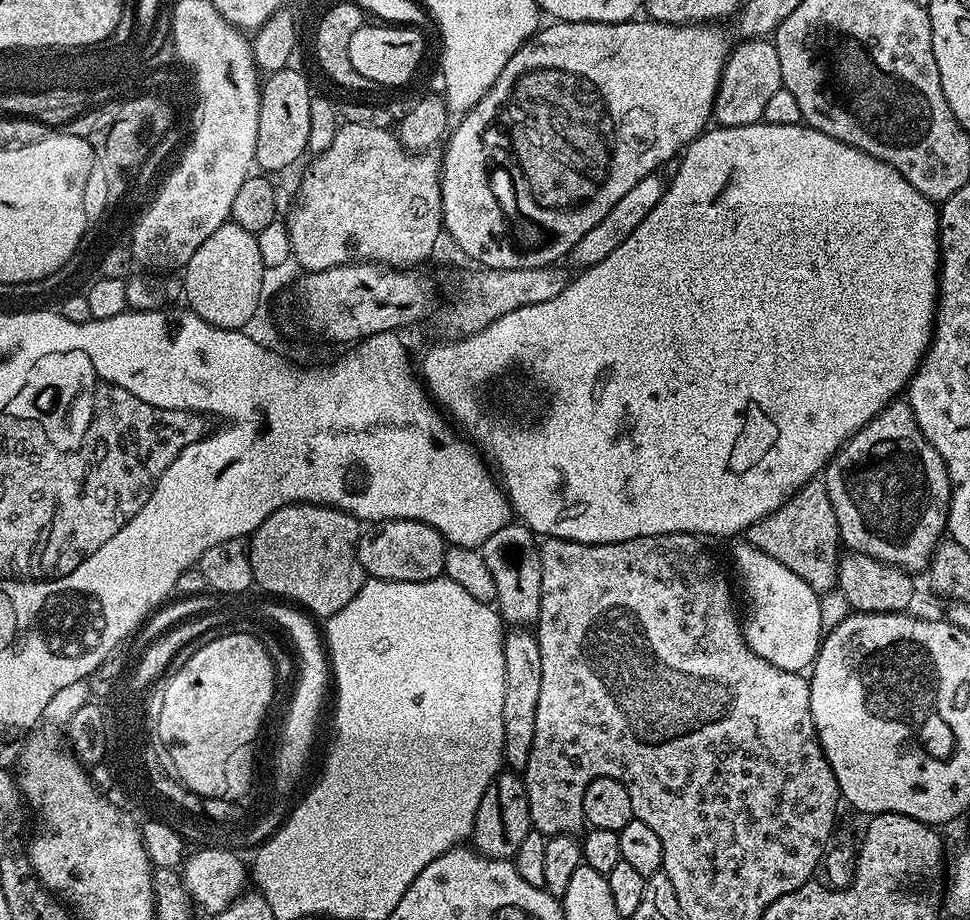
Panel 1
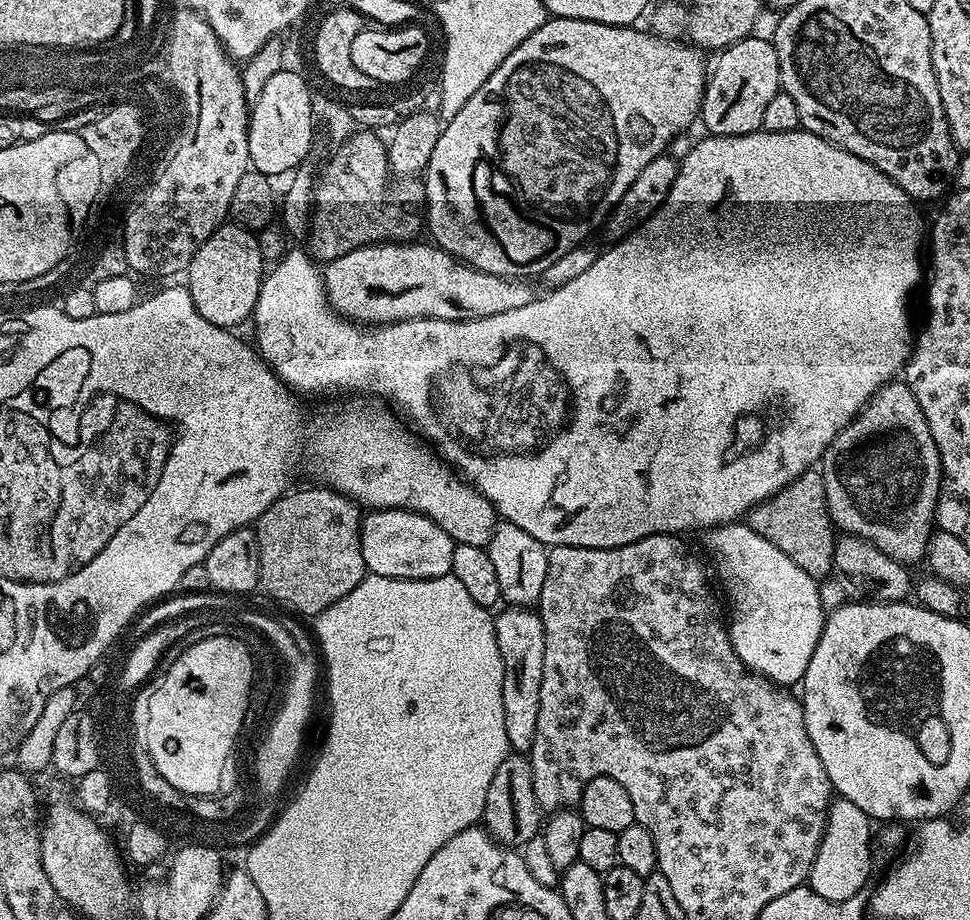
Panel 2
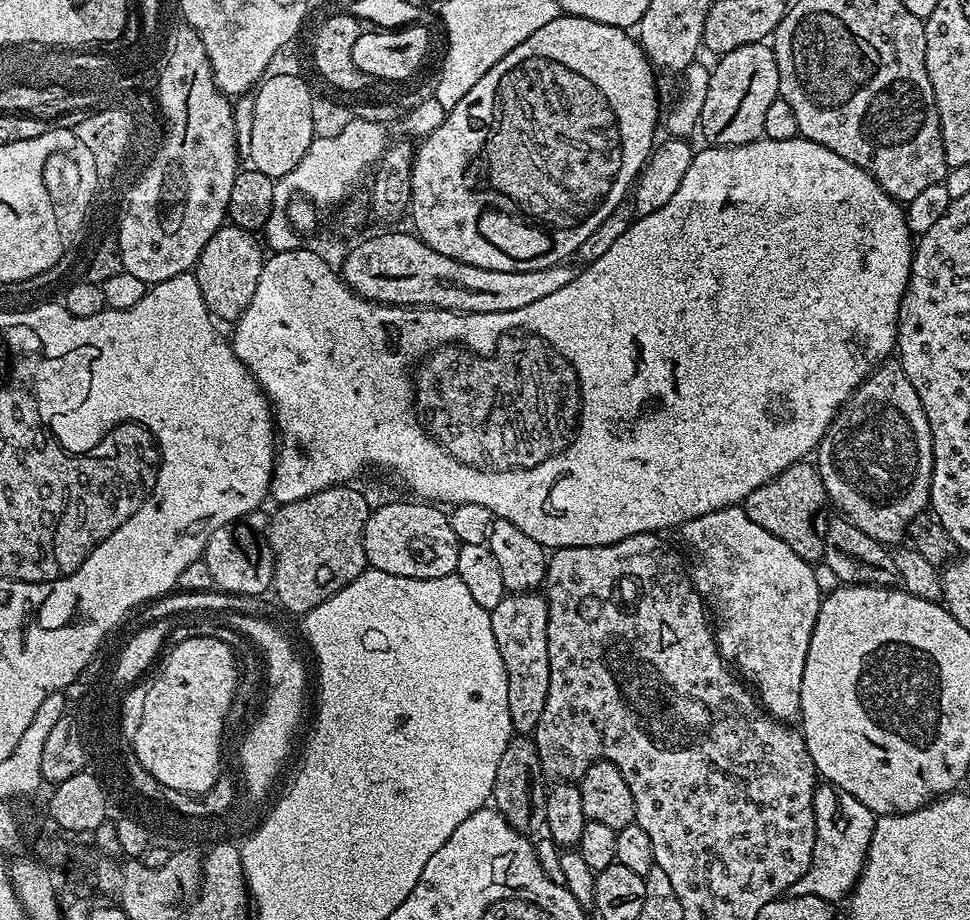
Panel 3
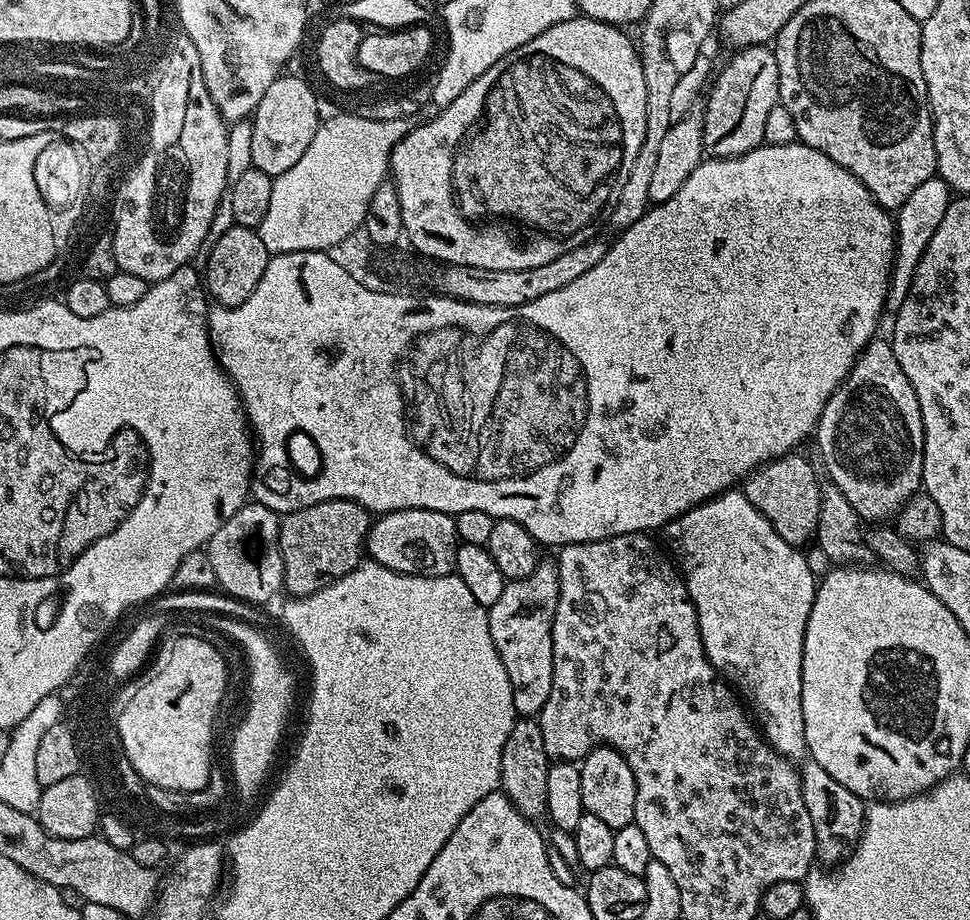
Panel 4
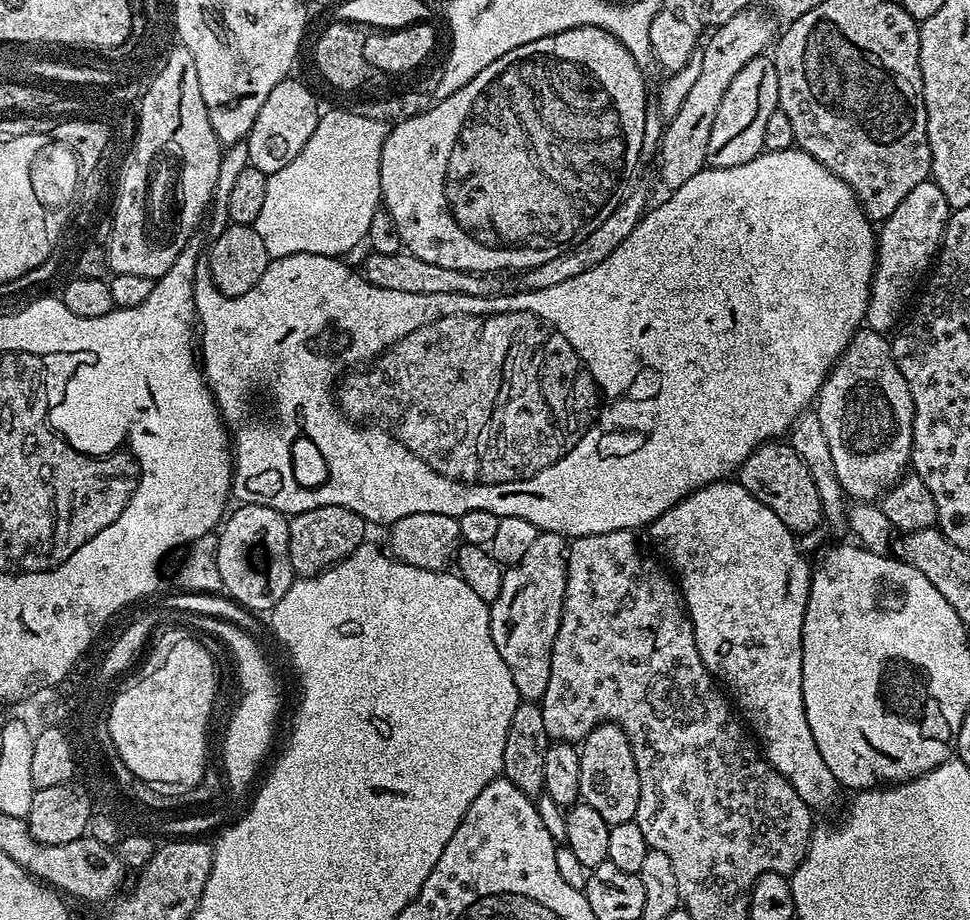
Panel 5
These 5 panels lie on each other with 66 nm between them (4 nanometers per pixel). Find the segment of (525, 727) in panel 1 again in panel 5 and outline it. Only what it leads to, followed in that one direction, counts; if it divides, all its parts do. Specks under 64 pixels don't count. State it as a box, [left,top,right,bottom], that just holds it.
[489,531,568,702]

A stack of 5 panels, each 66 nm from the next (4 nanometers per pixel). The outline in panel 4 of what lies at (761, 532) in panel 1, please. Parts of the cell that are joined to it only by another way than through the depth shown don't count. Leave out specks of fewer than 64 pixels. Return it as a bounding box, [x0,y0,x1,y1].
[742,454,821,546]

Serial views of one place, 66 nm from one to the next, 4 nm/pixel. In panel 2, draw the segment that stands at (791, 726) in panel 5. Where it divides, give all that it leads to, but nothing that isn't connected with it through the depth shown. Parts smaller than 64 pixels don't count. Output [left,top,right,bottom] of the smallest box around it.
[703,522,873,902]

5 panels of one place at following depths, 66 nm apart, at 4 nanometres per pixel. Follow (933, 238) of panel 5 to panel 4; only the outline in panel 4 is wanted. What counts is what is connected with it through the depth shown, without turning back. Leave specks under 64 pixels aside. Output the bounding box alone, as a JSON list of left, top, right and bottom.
[887,175,950,310]

